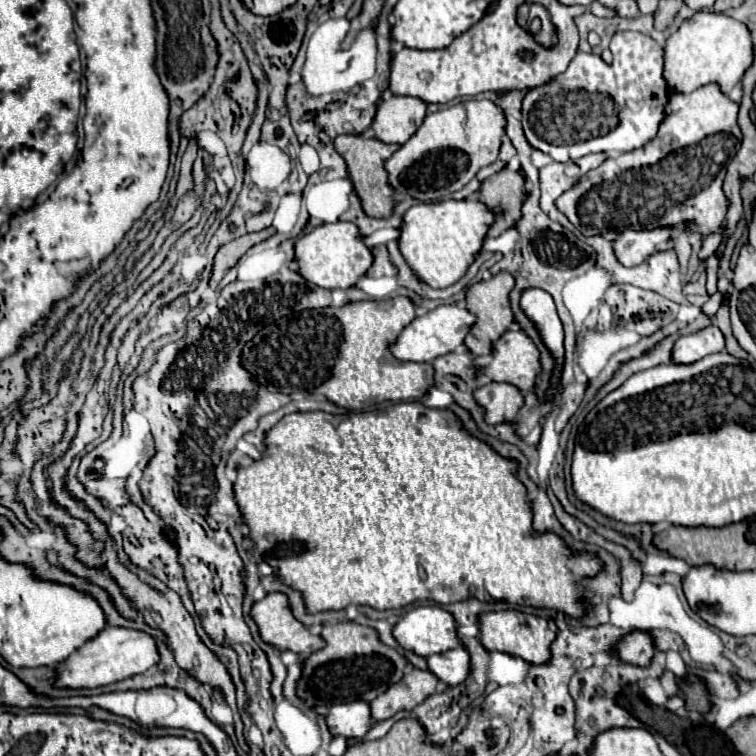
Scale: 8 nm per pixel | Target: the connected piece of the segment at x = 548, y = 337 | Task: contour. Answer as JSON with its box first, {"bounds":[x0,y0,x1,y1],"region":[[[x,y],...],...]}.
{"bounds":[521,289,563,385],"region":[[[529,289],[521,295],[521,307],[537,323],[545,345],[557,357],[555,377],[553,377],[553,385],[557,385],[561,363],[563,363],[563,327],[561,327],[553,297],[541,289]]]}

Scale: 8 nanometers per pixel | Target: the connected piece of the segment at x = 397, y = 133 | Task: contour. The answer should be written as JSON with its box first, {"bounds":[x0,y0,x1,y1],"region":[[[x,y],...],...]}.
{"bounds":[371,95,427,145],"region":[[[393,95],[379,103],[371,129],[379,141],[403,145],[407,139],[411,139],[411,135],[415,135],[425,115],[427,103],[423,103],[423,99]]]}

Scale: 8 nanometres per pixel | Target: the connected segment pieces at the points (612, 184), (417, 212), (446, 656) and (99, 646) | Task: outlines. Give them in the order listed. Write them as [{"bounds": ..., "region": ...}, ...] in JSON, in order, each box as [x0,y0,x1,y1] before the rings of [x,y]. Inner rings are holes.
[{"bounds":[557,83,743,235],"region":[[[717,83],[699,87],[697,91],[689,95],[683,95],[683,93],[671,95],[669,105],[667,105],[667,117],[661,123],[657,137],[649,145],[631,153],[623,153],[615,159],[607,159],[601,167],[583,175],[581,181],[573,189],[569,189],[557,199],[557,207],[579,229],[581,229],[581,223],[587,227],[589,225],[597,227],[597,211],[607,209],[609,225],[613,227],[655,229],[663,225],[673,225],[681,229],[687,223],[695,223],[697,233],[707,235],[715,231],[725,221],[727,207],[729,207],[729,199],[723,191],[725,171],[731,159],[735,157],[735,153],[739,151],[739,143],[743,139],[743,133],[737,123],[737,111],[739,111],[739,103],[723,95]]]},{"bounds":[399,199,495,289],"region":[[[477,199],[419,203],[403,217],[399,249],[423,281],[435,289],[449,287],[463,279],[469,265],[479,255],[491,223],[495,223],[495,215],[491,215],[491,211],[487,211]]]},{"bounds":[427,645,471,685],"region":[[[463,645],[445,653],[431,655],[427,663],[429,663],[429,671],[433,671],[439,677],[439,681],[447,685],[459,685],[471,673],[471,655]]]},{"bounds":[57,627,159,687],"region":[[[107,627],[101,631],[95,639],[87,641],[81,649],[69,655],[67,661],[63,661],[57,667],[57,687],[101,687],[109,685],[121,679],[127,679],[131,675],[145,673],[147,669],[155,667],[159,663],[159,649],[153,635],[145,631],[125,629],[125,627]]]}]

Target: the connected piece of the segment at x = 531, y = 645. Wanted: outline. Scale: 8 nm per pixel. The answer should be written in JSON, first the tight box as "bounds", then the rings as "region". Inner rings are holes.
{"bounds":[479,611,555,665],"region":[[[497,611],[481,615],[481,633],[479,639],[489,651],[503,651],[515,657],[521,657],[533,665],[551,661],[551,643],[555,641],[555,631],[549,627],[545,619],[537,619],[533,615],[523,615],[519,611]]]}

